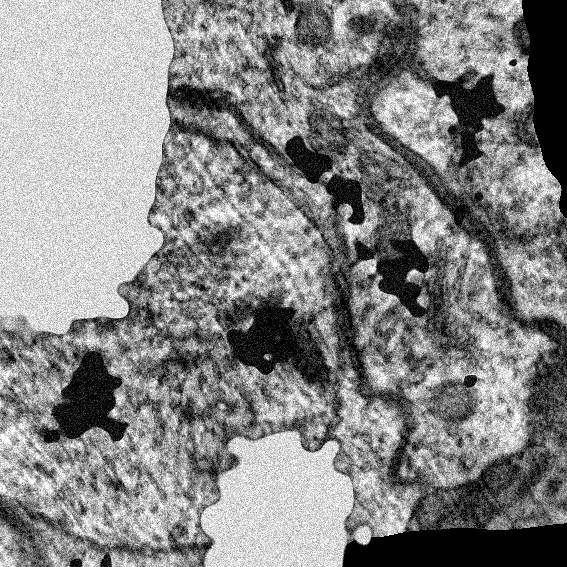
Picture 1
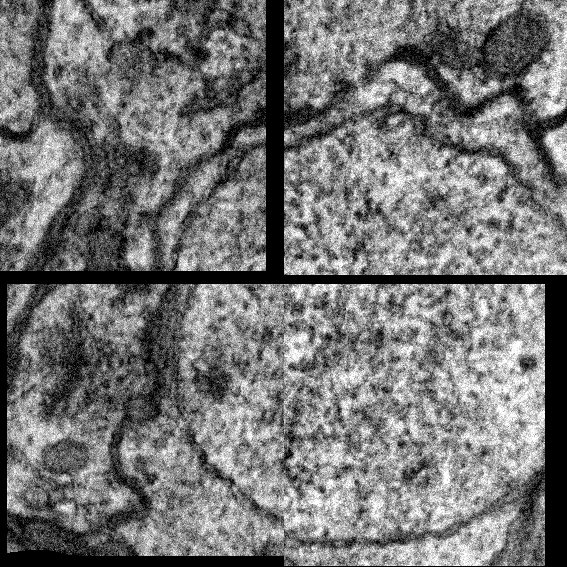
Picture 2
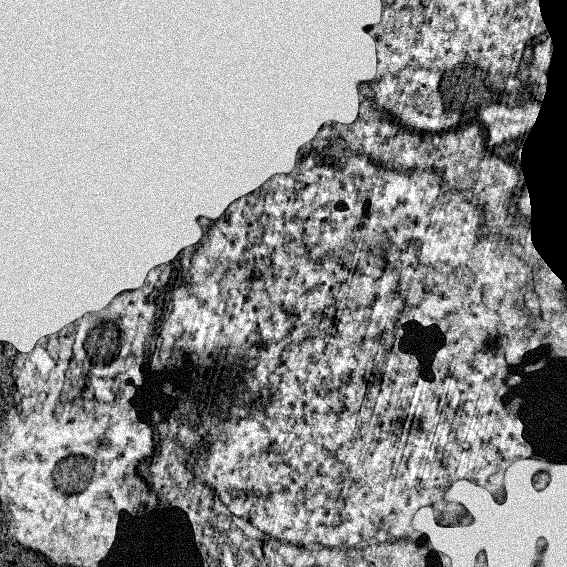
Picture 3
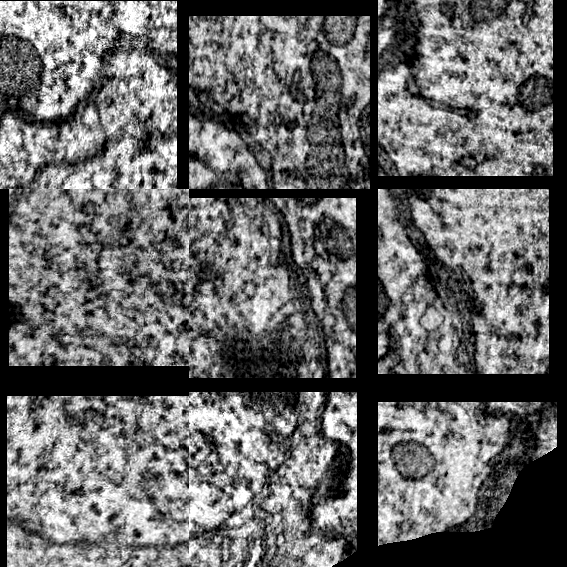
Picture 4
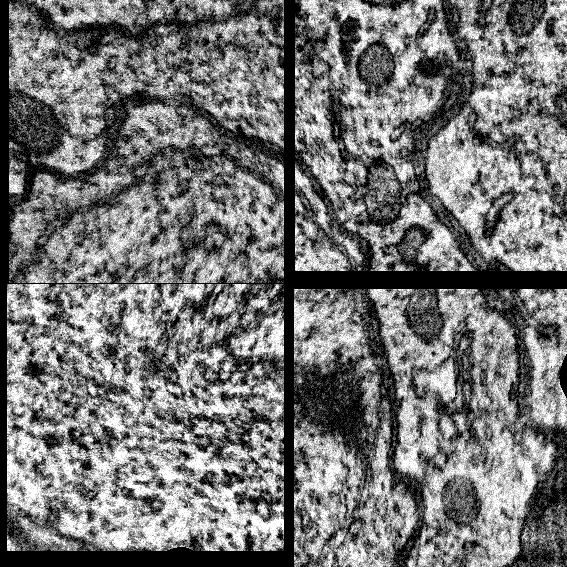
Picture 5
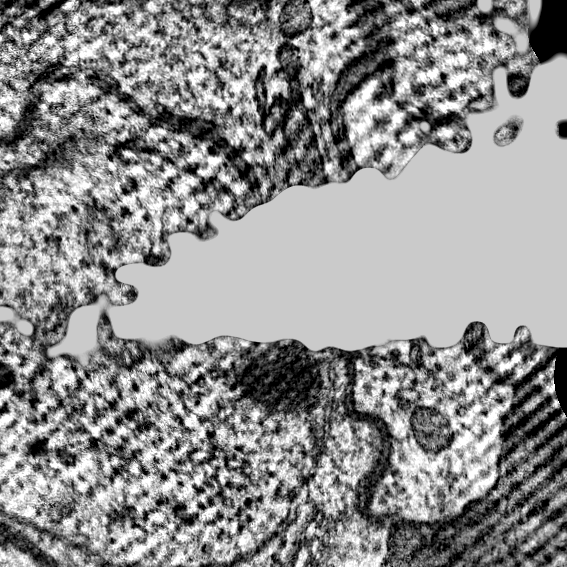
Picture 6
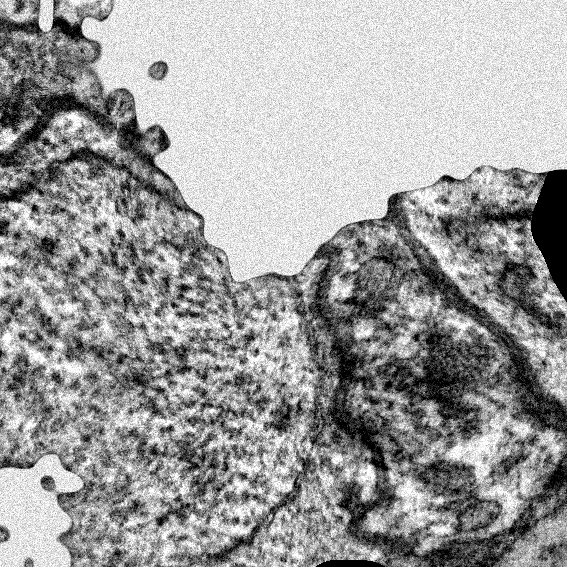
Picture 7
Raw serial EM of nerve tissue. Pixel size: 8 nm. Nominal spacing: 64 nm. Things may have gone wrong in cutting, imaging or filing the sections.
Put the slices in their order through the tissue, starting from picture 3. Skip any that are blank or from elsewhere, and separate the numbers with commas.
3, 4, 6, 5, 1, 2, 7

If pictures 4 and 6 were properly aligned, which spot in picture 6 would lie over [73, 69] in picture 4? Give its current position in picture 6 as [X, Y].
[9, 100]

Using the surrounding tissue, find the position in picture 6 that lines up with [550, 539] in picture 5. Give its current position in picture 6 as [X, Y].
[532, 463]

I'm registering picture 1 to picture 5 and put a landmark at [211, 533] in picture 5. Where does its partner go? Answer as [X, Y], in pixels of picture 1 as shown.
[184, 525]

